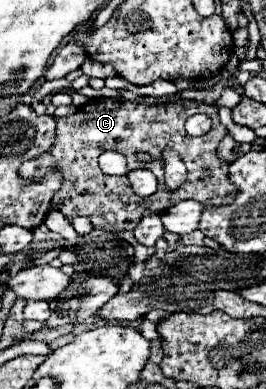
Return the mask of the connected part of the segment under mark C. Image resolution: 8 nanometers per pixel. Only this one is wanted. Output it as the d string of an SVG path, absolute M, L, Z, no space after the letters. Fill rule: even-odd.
M98 98L90 100L84 106L78 108L76 114L58 118L56 128L56 142L52 144L46 154L32 158L24 162L18 168L18 174L26 180L42 180L46 172L58 170L62 174L62 188L58 194L54 194L52 208L58 208L68 220L76 216L86 216L94 228L100 228L104 232L124 232L134 230L138 220L144 216L144 212L158 212L164 214L168 208L176 206L182 200L196 200L204 206L222 206L230 204L236 198L236 186L228 178L228 164L224 164L216 156L216 148L220 140L228 134L226 126L218 118L218 108L208 106L204 102L184 100L178 104L138 104L124 98ZM198 114L210 114L212 128L208 134L194 138L184 130L184 122ZM166 148L176 150L186 168L188 168L188 180L182 184L182 188L176 188L176 192L168 192L164 184L164 166L160 164L160 156ZM106 150L116 150L126 156L128 170L146 168L158 178L158 190L156 194L148 198L140 198L132 192L128 186L126 176L106 176L98 166L98 156ZM144 152L150 154L150 162L140 162L136 156Z

